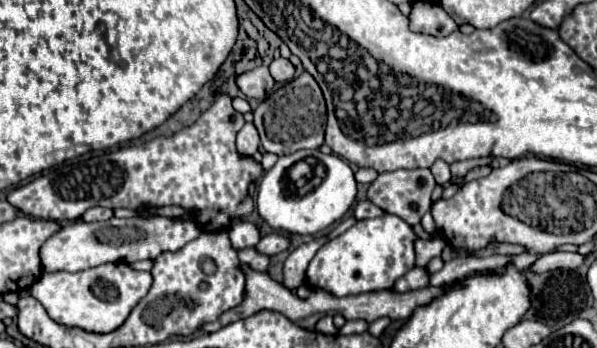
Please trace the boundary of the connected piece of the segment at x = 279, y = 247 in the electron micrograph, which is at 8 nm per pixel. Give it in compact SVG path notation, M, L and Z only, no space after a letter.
M279 233L265 235L265 237L255 245L257 253L261 253L261 255L269 255L269 257L273 257L273 255L285 251L287 247L289 247L289 239L283 237L283 235L279 235Z

